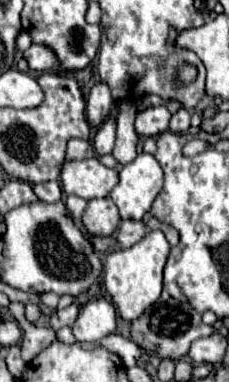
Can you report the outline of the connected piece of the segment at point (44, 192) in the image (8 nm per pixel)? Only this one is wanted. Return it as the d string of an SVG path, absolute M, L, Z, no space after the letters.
M58 181L38 183L38 185L34 185L34 193L38 195L40 201L46 201L46 203L56 203L62 199L62 187Z

